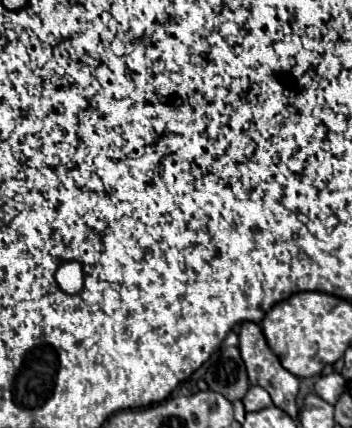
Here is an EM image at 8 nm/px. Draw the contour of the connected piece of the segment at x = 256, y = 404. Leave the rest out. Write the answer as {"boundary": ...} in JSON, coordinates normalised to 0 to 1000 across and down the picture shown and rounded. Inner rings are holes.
{"boundary":[[[710,902],[705,921],[693,930],[699,963],[727,963],[727,958],[744,958],[744,953],[761,953],[761,949],[773,949],[767,921],[744,902]]]}

